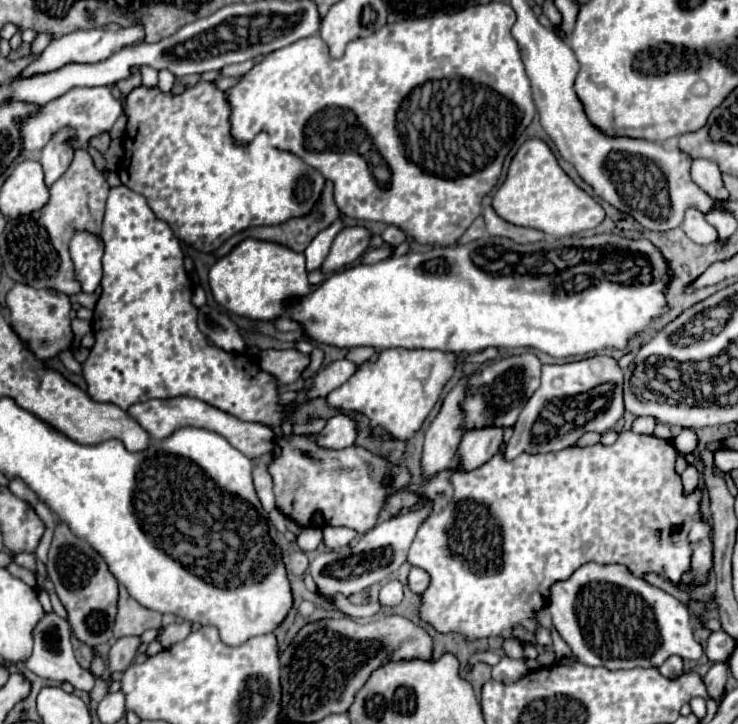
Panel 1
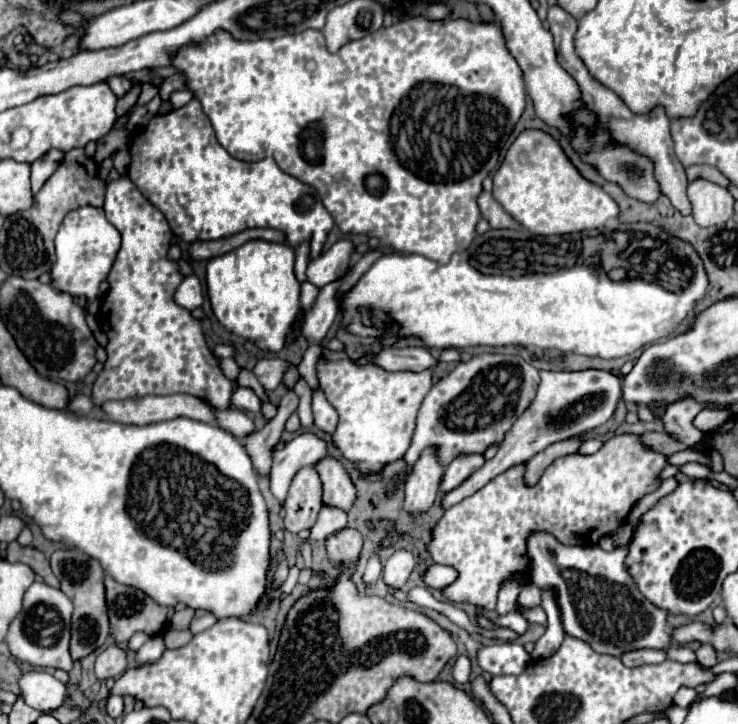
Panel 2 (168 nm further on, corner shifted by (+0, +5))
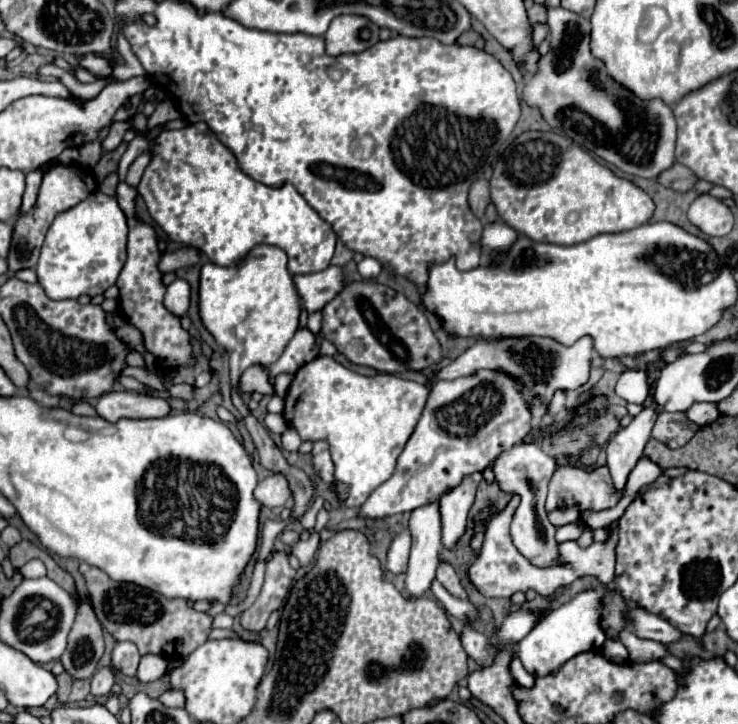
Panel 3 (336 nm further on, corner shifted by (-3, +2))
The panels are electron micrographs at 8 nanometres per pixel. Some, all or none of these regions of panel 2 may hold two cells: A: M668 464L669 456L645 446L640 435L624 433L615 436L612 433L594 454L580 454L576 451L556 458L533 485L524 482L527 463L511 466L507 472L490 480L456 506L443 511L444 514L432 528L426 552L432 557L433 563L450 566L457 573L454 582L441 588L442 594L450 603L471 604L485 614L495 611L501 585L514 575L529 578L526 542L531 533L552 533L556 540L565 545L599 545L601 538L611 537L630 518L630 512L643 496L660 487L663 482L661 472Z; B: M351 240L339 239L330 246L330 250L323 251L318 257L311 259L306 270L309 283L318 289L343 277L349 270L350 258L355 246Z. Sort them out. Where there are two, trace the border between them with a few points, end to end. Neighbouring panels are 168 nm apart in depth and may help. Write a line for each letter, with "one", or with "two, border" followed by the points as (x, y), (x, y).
A: one
B: one

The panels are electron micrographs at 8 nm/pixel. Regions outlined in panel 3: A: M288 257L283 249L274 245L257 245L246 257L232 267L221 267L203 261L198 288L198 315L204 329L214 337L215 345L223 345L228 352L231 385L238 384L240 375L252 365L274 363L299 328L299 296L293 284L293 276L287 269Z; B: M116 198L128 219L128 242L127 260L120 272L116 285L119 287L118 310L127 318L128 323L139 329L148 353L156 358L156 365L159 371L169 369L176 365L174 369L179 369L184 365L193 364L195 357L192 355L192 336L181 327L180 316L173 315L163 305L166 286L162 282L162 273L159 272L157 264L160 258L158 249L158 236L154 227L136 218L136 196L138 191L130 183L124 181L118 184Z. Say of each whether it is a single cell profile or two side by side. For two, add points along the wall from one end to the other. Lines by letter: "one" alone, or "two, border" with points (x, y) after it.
A: one
B: one

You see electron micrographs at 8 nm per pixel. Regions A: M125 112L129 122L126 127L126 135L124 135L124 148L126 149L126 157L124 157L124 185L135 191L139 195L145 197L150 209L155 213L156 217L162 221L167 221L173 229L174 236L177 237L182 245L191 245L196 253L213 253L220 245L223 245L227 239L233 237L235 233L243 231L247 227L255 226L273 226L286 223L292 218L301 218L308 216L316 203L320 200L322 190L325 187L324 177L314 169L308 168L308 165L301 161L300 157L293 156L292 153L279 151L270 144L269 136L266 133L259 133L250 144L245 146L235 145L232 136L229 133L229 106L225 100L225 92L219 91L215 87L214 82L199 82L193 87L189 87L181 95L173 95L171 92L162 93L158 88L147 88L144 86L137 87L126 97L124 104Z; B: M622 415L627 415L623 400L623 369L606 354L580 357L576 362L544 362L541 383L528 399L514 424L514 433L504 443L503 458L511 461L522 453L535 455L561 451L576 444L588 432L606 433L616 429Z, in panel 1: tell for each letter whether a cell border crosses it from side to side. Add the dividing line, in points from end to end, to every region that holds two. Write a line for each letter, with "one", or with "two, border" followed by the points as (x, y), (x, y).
A: one
B: one

